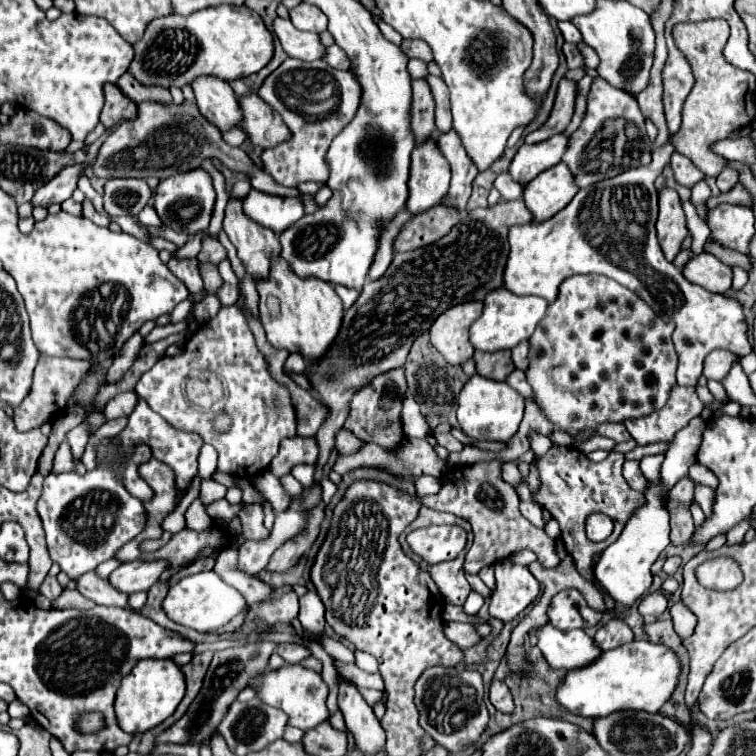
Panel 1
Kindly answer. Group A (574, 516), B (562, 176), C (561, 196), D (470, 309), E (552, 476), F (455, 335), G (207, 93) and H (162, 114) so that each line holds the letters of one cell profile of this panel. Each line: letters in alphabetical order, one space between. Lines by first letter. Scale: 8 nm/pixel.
A E
B C
D F
G
H

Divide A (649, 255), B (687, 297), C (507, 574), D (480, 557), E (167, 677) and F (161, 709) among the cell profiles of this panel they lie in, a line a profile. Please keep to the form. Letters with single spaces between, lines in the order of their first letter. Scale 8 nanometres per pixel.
A B
C
D
E F

